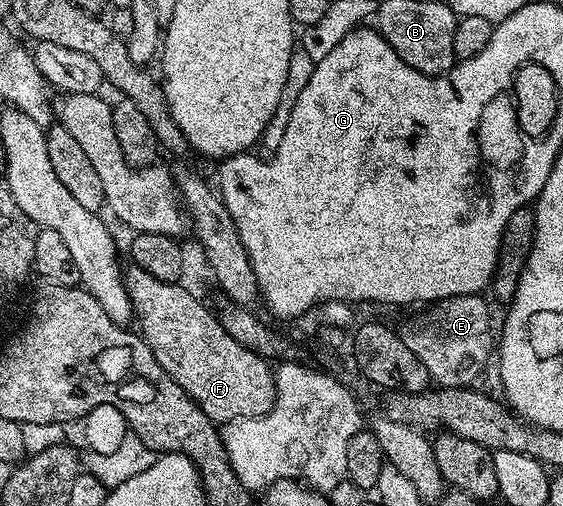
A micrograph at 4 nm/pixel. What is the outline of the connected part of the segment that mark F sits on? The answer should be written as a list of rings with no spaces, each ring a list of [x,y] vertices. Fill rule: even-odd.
[[[134,266],[124,271],[123,281],[137,324],[139,320],[138,331],[149,350],[153,350],[153,358],[157,358],[161,370],[165,370],[165,374],[169,374],[169,378],[173,378],[173,382],[177,382],[177,386],[181,386],[181,390],[185,390],[185,394],[201,406],[210,420],[254,420],[267,415],[275,405],[275,374],[264,357],[234,340],[223,328],[218,315],[214,311],[211,313],[189,289],[183,288],[182,283],[161,282],[161,278],[153,278],[153,274],[145,274],[145,270]]]

